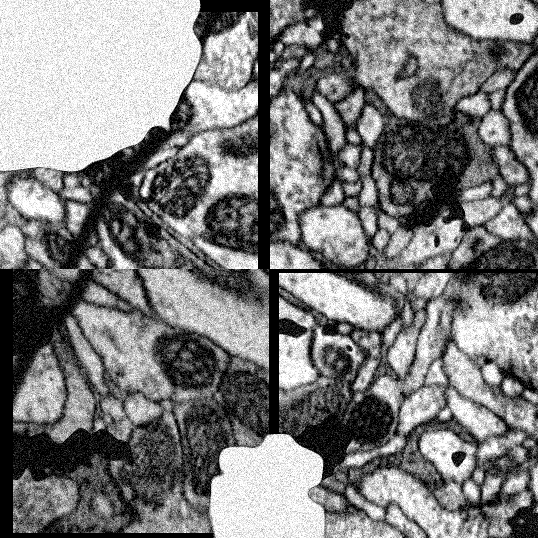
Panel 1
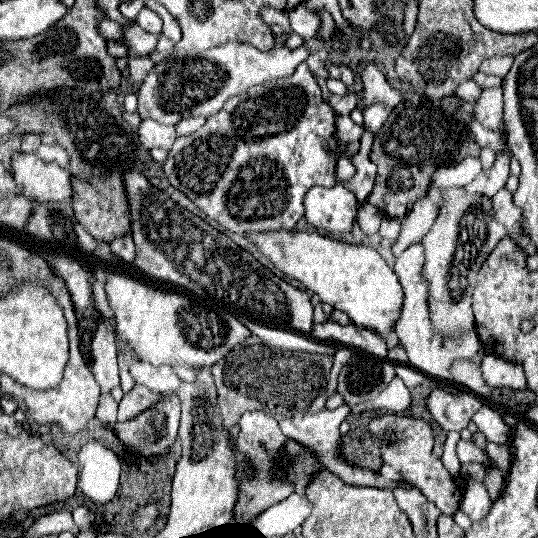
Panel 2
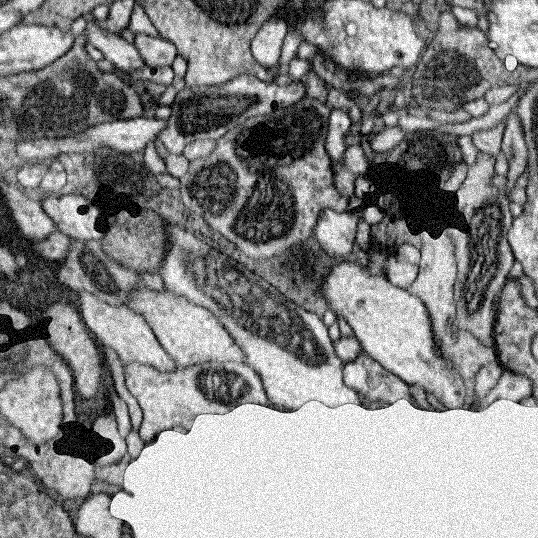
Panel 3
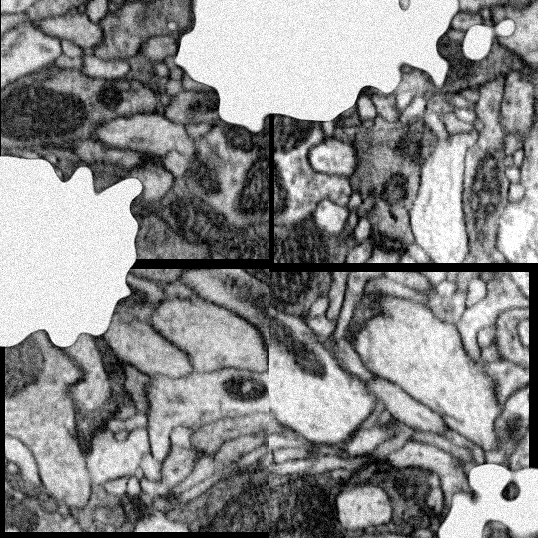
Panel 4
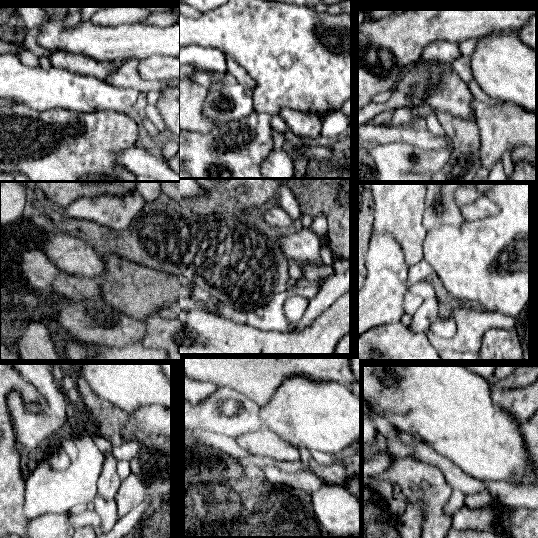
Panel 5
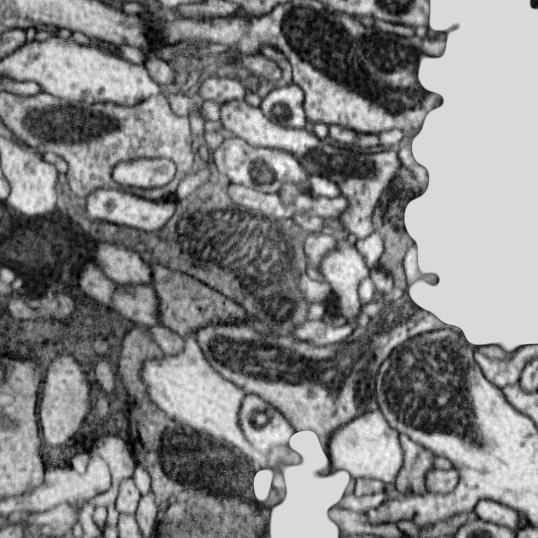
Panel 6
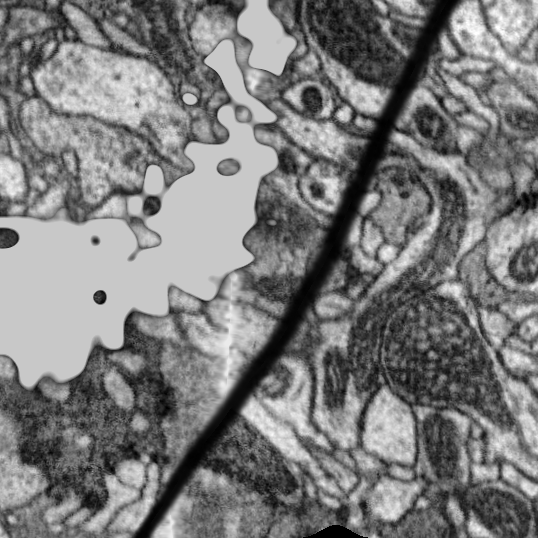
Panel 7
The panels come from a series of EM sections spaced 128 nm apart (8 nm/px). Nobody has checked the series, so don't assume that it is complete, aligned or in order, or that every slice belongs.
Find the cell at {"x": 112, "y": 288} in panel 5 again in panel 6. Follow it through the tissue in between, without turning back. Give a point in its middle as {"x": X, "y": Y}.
{"x": 186, "y": 304}

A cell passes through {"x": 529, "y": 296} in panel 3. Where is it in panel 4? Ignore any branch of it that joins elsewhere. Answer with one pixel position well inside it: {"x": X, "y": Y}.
{"x": 504, "y": 294}

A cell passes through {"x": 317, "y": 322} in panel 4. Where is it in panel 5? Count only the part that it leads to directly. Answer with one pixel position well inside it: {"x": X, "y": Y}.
{"x": 338, "y": 284}

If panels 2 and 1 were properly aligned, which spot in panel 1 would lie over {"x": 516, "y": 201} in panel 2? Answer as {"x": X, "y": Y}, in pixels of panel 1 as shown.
{"x": 521, "y": 213}

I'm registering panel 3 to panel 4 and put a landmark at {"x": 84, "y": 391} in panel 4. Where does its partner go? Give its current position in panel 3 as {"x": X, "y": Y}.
{"x": 83, "y": 393}

